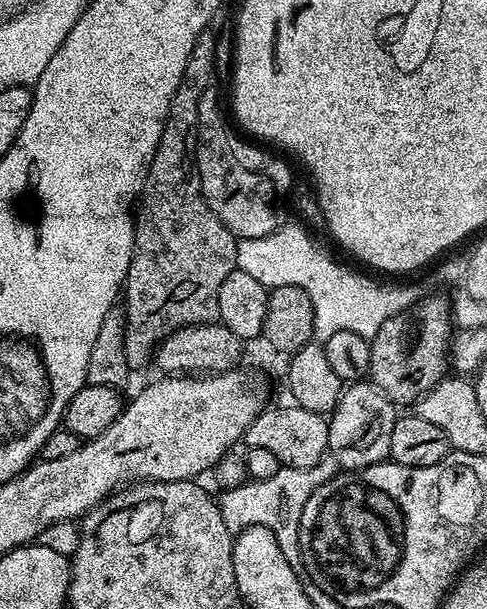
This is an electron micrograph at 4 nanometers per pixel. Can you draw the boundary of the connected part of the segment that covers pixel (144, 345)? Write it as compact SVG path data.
M210 29L204 30L192 45L192 57L188 57L188 65L184 65L184 73L180 77L180 85L176 85L176 93L172 97L168 117L164 121L164 133L160 133L160 145L156 145L156 153L152 157L146 179L136 200L134 252L124 284L124 299L126 295L124 357L128 357L131 369L146 367L149 363L151 366L158 344L172 332L197 323L215 322L218 319L220 285L224 285L224 277L228 277L228 273L235 271L238 266L236 261L238 240L206 204L198 176L200 97L204 97L204 93L215 78L215 57L215 32Z

